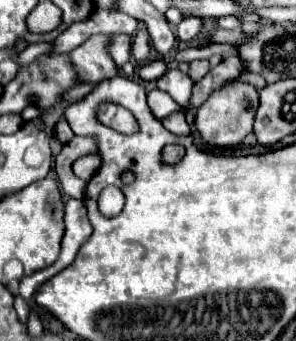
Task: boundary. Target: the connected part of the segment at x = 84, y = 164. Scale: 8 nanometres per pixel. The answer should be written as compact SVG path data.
M99 153L85 155L85 157L81 157L81 159L77 159L77 161L73 163L75 175L81 177L83 181L89 181L99 169L101 169L101 157L99 157Z

